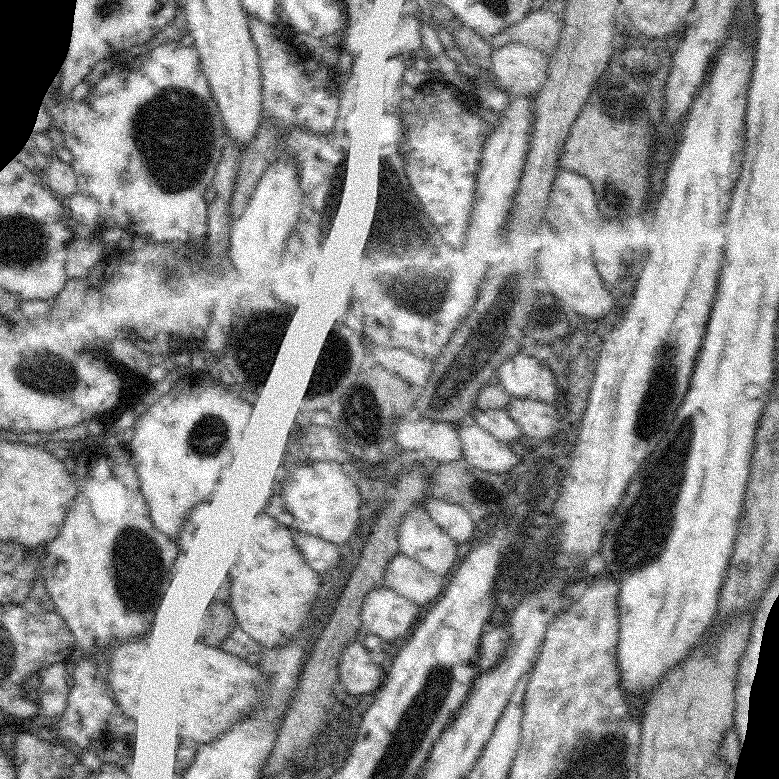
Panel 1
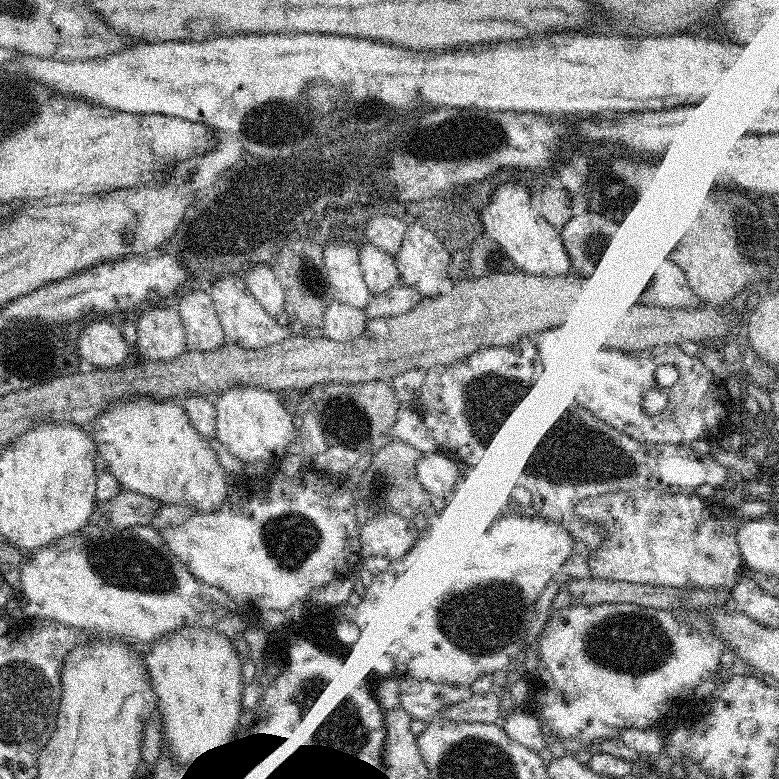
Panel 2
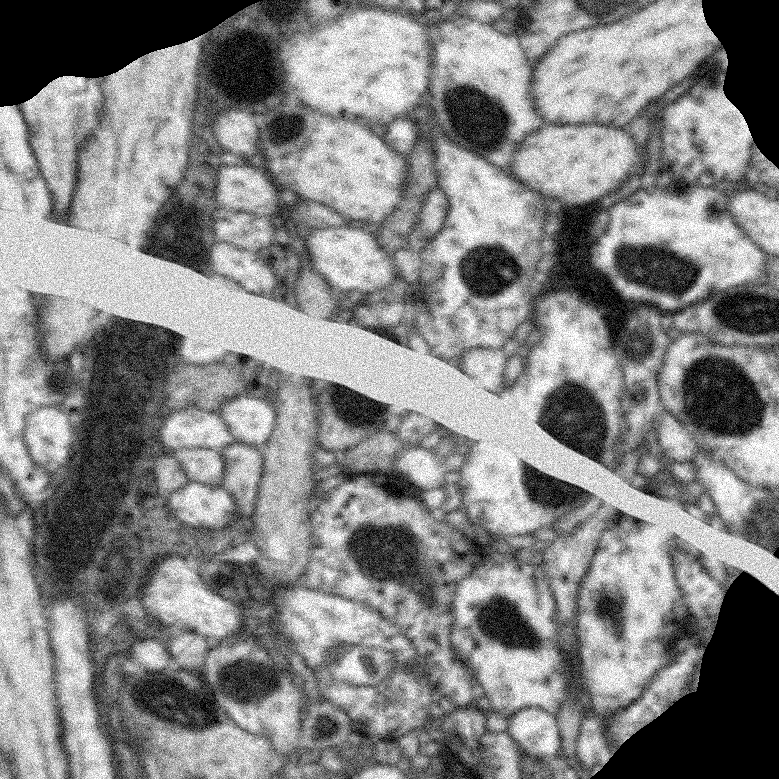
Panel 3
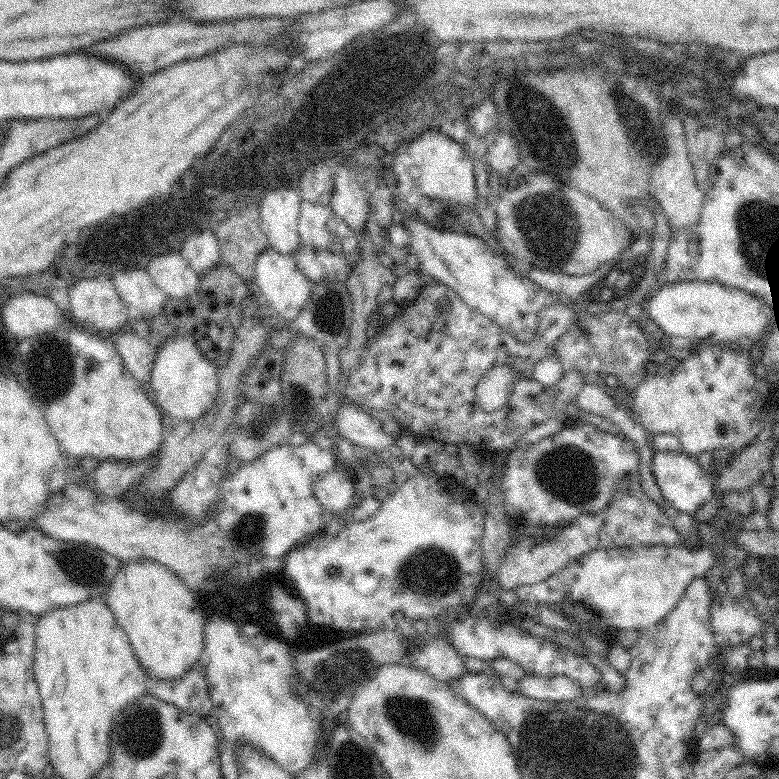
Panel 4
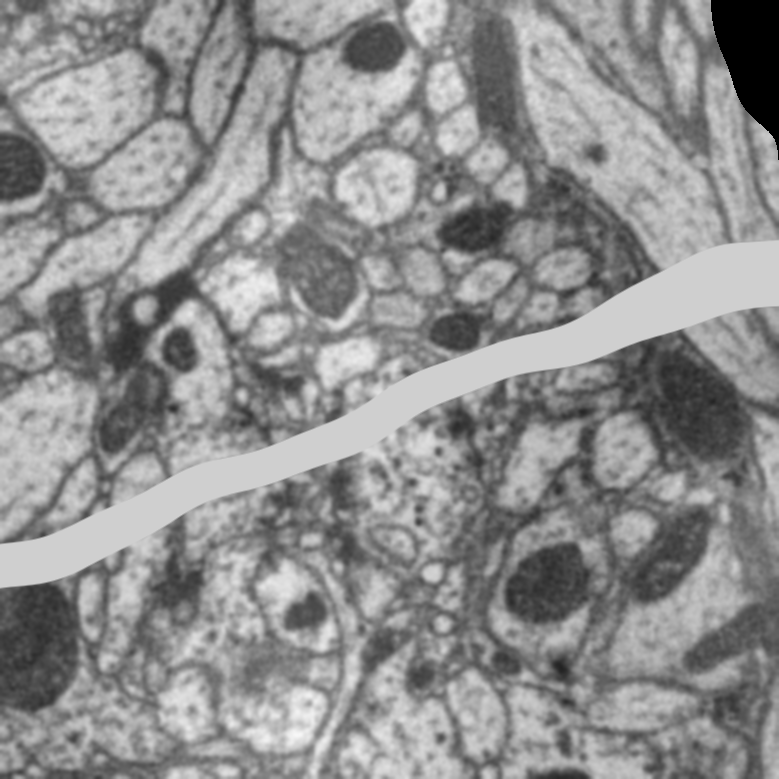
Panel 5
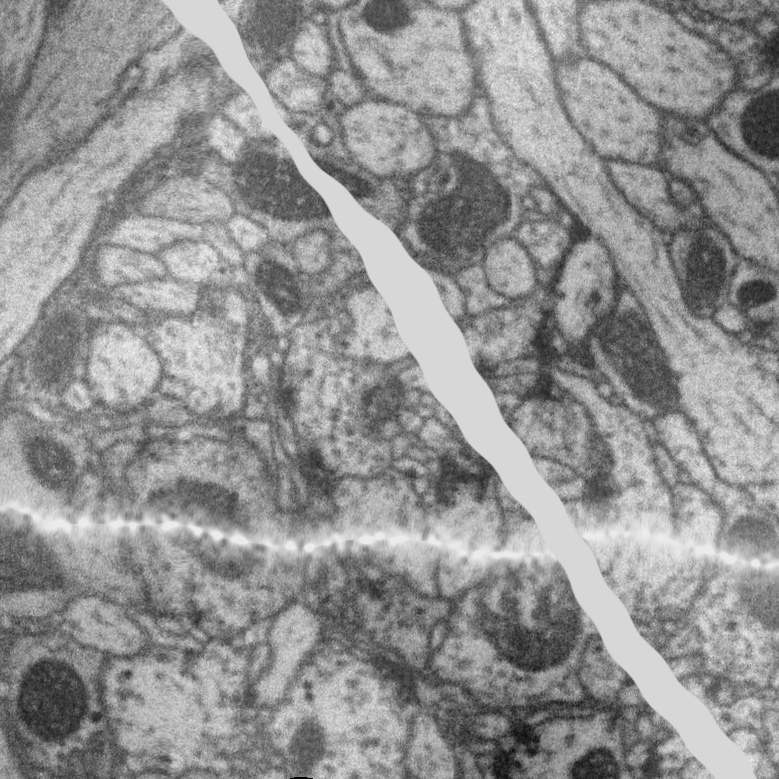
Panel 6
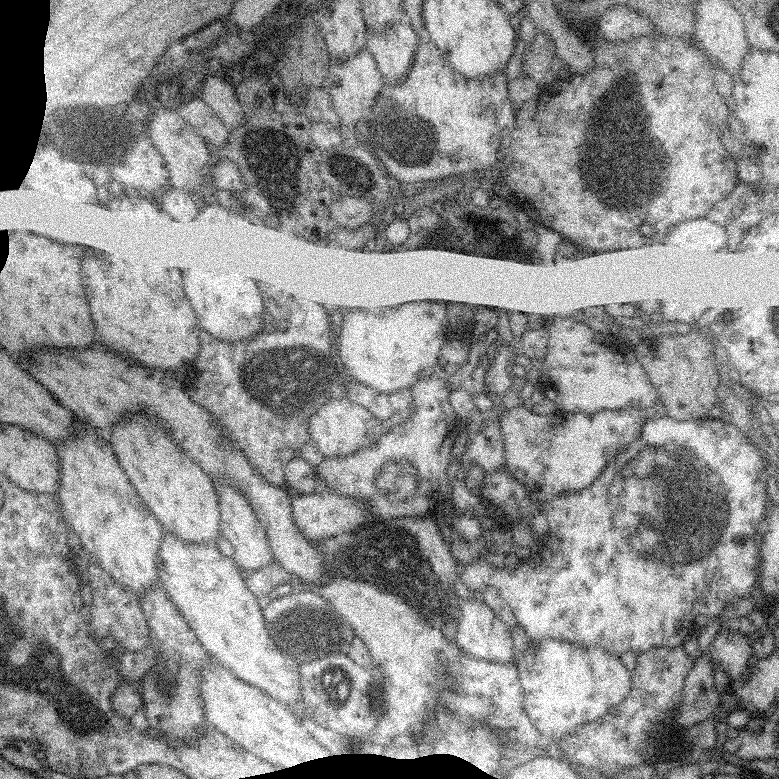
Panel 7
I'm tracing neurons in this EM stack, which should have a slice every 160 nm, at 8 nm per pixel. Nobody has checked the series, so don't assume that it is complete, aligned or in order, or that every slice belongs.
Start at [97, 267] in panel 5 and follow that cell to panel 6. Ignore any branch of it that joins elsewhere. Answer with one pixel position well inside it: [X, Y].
[647, 187]

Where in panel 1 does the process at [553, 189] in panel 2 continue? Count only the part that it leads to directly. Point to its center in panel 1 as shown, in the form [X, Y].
[608, 265]

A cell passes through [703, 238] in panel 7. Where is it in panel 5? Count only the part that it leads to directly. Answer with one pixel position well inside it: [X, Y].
[478, 707]

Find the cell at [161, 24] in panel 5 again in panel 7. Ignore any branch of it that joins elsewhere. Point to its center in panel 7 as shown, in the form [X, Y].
[28, 462]

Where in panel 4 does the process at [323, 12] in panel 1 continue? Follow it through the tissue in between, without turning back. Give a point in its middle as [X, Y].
[682, 484]

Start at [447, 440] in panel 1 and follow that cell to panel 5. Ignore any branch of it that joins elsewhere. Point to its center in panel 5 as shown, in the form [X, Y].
[490, 276]

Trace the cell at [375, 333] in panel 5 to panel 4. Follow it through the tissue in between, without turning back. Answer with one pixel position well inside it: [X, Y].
[351, 424]

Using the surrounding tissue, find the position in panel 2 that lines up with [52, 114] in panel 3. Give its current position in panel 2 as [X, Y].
[38, 136]

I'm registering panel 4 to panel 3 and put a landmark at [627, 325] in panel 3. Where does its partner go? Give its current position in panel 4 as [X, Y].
[343, 653]

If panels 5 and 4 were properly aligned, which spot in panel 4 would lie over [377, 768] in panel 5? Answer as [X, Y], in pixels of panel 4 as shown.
[728, 406]

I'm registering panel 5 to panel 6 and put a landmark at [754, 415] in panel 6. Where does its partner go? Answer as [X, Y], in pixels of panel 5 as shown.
[17, 443]

